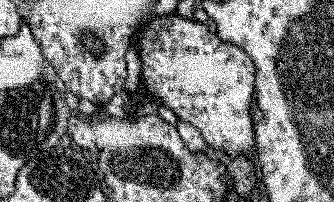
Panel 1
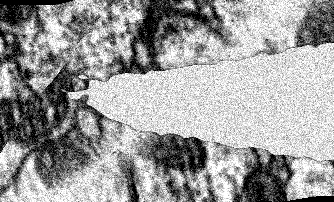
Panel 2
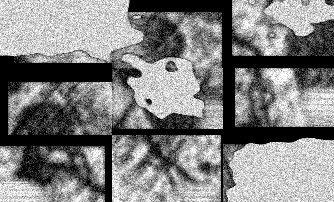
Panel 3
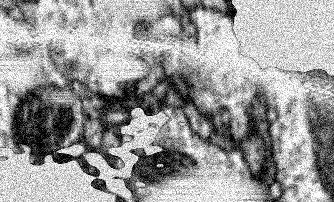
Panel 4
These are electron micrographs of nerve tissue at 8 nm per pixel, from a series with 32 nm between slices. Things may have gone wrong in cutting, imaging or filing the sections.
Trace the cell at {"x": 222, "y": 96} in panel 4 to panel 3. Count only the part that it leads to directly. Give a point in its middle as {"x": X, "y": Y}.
{"x": 206, "y": 145}

